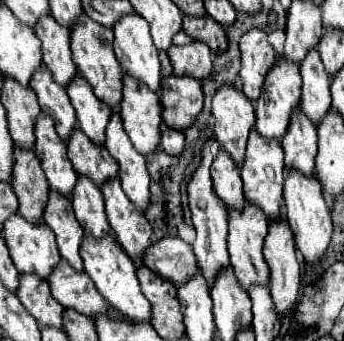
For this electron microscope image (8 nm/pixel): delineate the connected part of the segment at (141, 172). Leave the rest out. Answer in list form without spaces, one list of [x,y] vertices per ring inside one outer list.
[[[119,114],[111,116],[111,122],[109,122],[105,134],[107,134],[105,148],[119,164],[123,192],[127,194],[127,198],[135,204],[135,208],[139,212],[145,212],[151,204],[147,160],[133,148],[129,136],[123,130],[123,122],[121,122]]]

